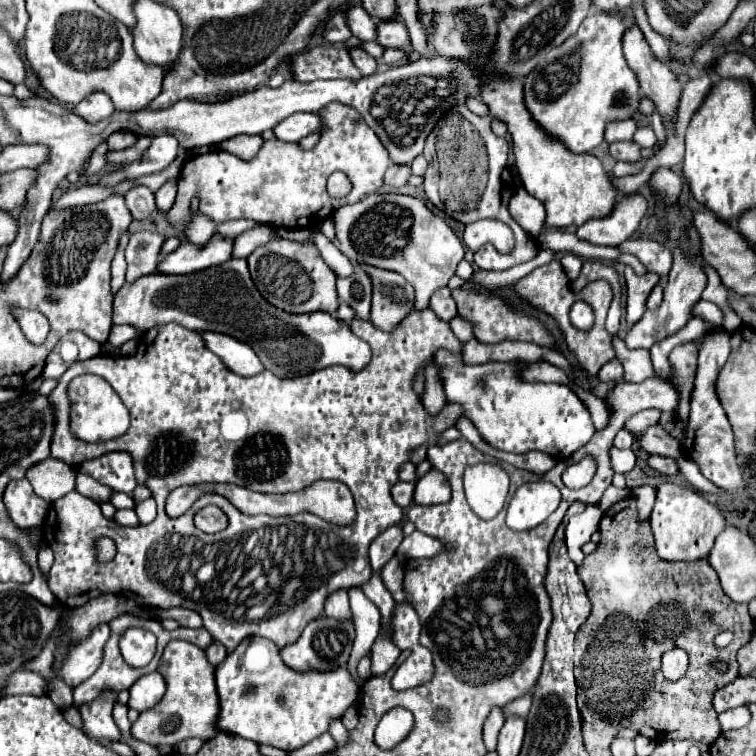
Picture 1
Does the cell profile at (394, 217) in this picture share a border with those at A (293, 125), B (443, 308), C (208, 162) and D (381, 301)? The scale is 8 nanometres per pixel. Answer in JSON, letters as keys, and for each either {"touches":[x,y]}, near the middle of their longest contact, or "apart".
{"A":"apart","B":{"touches":[433,292]},"C":{"touches":[354,203]},"D":{"touches":[393,271]}}

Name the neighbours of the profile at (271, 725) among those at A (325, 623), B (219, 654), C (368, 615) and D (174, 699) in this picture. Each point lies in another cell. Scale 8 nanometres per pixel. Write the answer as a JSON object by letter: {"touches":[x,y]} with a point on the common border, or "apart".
{"A":{"touches":[307,669]},"B":{"touches":[222,661]},"C":{"touches":[349,669]},"D":{"touches":[219,699]}}

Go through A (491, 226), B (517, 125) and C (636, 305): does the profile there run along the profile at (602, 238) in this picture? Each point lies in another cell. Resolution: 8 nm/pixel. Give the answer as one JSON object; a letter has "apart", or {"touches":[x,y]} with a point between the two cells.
{"A":"apart","B":{"touches":[600,218]},"C":"apart"}

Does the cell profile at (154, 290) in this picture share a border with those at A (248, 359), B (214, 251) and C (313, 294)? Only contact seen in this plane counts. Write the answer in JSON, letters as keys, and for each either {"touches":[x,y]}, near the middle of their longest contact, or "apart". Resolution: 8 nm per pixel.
{"A":{"touches":[241,341]},"B":{"touches":[192,271]},"C":{"touches":[275,305]}}

